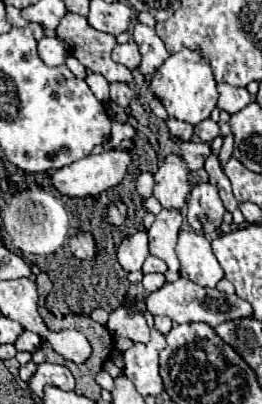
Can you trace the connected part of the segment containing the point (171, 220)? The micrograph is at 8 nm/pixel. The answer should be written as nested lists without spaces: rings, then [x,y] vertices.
[[[162,209],[156,215],[156,221],[154,221],[152,229],[148,231],[150,255],[160,257],[168,265],[168,271],[174,271],[174,273],[180,271],[180,263],[178,263],[176,253],[174,253],[180,225],[182,225],[182,217],[176,209],[174,211]]]

